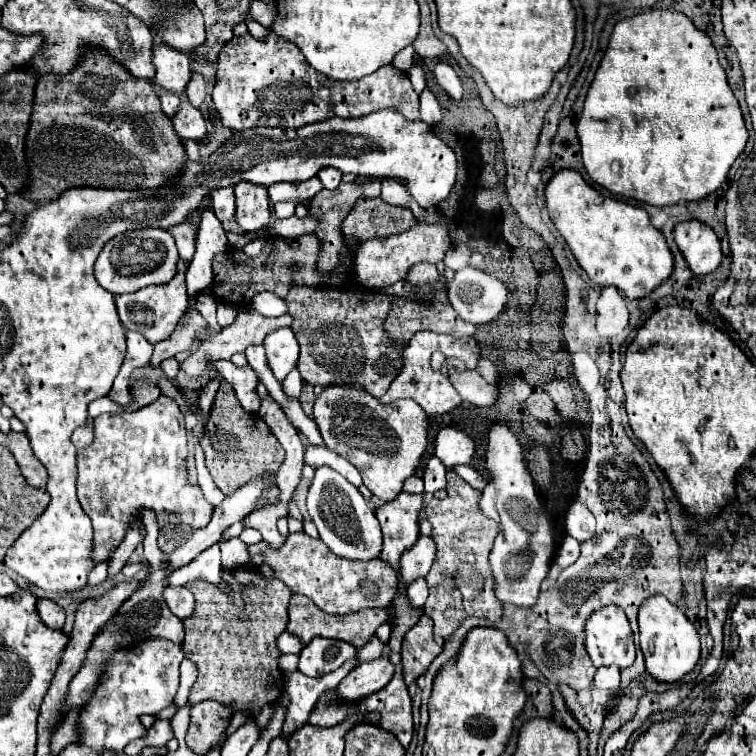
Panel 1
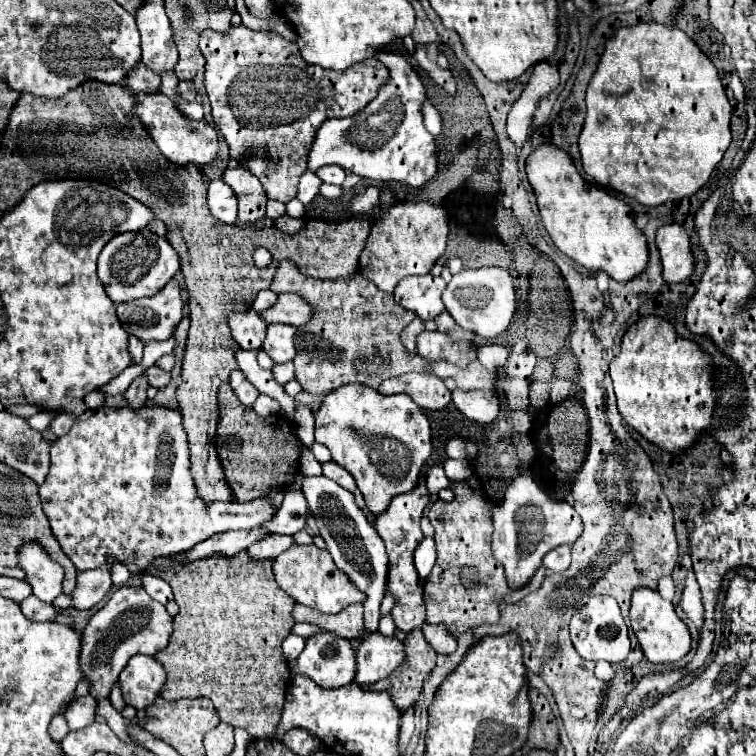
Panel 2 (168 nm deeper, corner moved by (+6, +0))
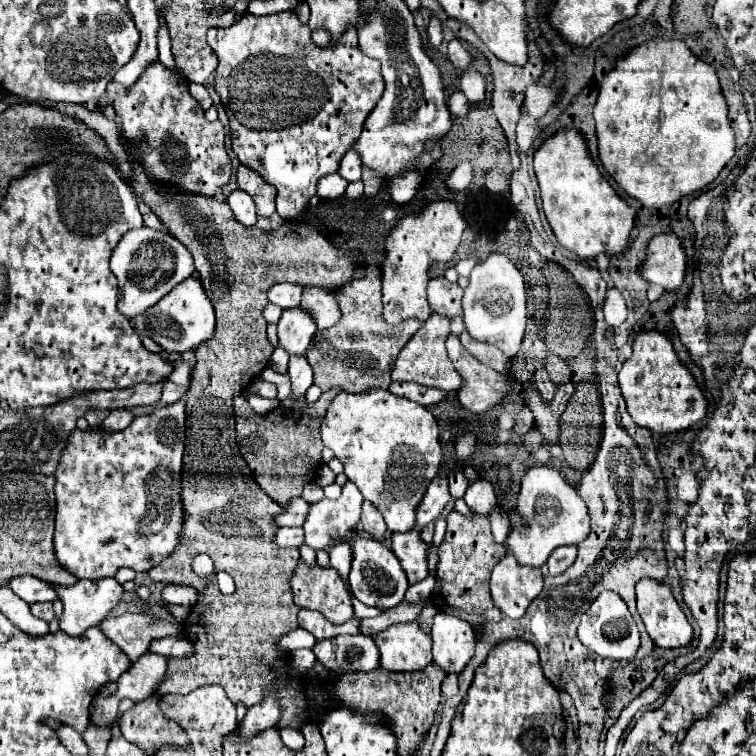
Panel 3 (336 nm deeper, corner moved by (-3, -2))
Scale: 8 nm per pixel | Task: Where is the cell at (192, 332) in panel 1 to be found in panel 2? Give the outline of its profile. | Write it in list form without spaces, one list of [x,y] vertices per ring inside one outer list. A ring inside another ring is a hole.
[[[144,371],[126,389],[126,401],[128,401],[128,405],[132,409],[138,409],[138,407],[144,405],[144,401],[146,401],[146,389],[148,389],[148,377],[146,377],[146,371]]]

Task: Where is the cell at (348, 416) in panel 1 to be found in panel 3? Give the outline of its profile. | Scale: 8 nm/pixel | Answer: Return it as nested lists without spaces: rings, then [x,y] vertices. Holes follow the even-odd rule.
[[[343,391],[323,417],[321,439],[343,463],[347,479],[383,513],[391,533],[407,533],[415,527],[415,509],[441,463],[439,427],[431,411],[389,391]]]

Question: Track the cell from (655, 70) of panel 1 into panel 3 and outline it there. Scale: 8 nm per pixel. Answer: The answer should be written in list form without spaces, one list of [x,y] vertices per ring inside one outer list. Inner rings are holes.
[[[651,39],[645,41],[643,45],[635,47],[633,51],[629,51],[625,57],[621,57],[615,65],[613,71],[609,71],[603,81],[601,81],[601,89],[599,89],[599,99],[595,103],[593,109],[595,115],[595,123],[597,123],[597,139],[599,139],[599,159],[605,167],[605,171],[615,179],[615,183],[625,189],[631,197],[635,197],[643,207],[649,209],[659,209],[665,205],[671,205],[675,201],[679,201],[685,195],[693,195],[697,191],[701,191],[703,187],[707,187],[719,173],[721,169],[729,163],[729,159],[733,157],[735,151],[735,139],[733,139],[733,129],[729,125],[727,119],[727,103],[725,97],[721,93],[721,85],[719,85],[719,77],[715,73],[715,69],[709,63],[703,63],[701,59],[697,59],[689,47],[679,41],[679,39]]]

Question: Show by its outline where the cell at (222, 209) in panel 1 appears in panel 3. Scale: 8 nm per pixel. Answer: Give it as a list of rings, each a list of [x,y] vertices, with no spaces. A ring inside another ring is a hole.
[[[237,189],[229,195],[227,199],[231,211],[235,213],[235,219],[239,219],[239,223],[243,223],[245,227],[253,227],[257,223],[257,213],[255,213],[255,203],[251,199],[251,195],[247,195],[245,191]]]

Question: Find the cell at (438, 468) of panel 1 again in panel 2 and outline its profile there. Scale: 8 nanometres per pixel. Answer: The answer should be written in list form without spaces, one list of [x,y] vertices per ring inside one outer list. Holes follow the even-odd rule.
[[[434,465],[426,473],[426,485],[428,485],[428,491],[432,495],[438,495],[440,489],[448,489],[450,487],[450,479],[446,477],[446,473],[444,473],[444,469],[440,465]]]

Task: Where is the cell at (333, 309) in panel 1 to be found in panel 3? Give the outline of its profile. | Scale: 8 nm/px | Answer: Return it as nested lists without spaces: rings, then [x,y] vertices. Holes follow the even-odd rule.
[[[367,267],[365,279],[353,279],[351,283],[343,285],[337,291],[337,299],[343,311],[341,321],[327,331],[317,331],[305,353],[315,373],[315,385],[321,387],[321,391],[329,391],[331,387],[341,387],[347,393],[387,389],[391,383],[393,363],[399,351],[411,339],[411,327],[421,327],[423,323],[417,323],[417,319],[409,319],[409,323],[399,323],[397,327],[389,327],[383,321],[381,279],[377,267]]]

